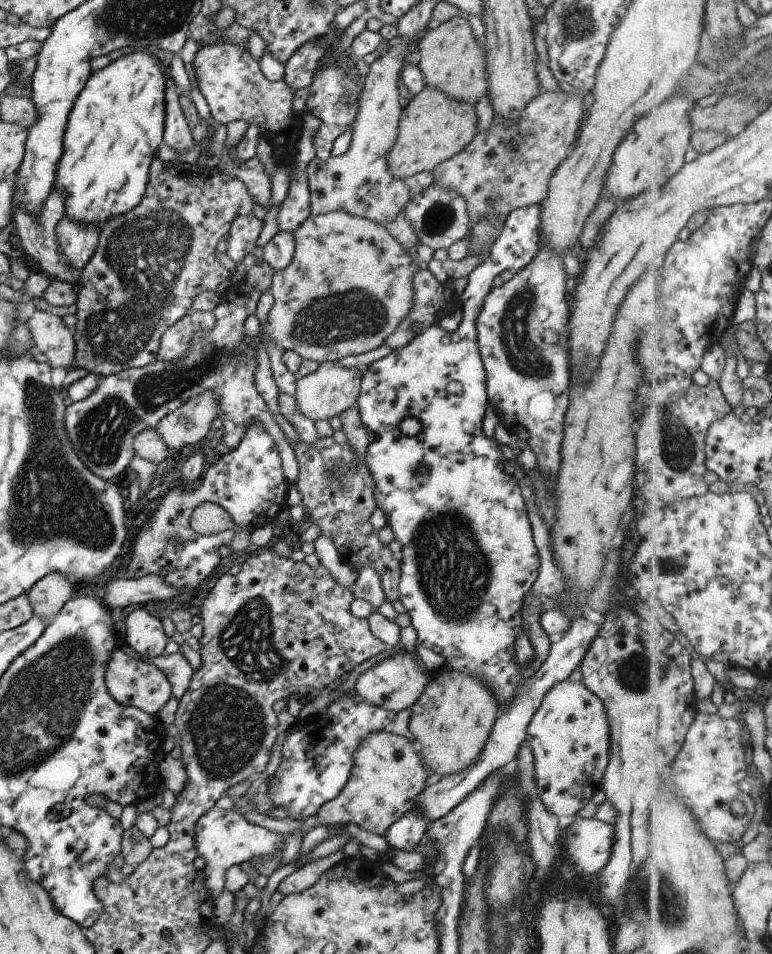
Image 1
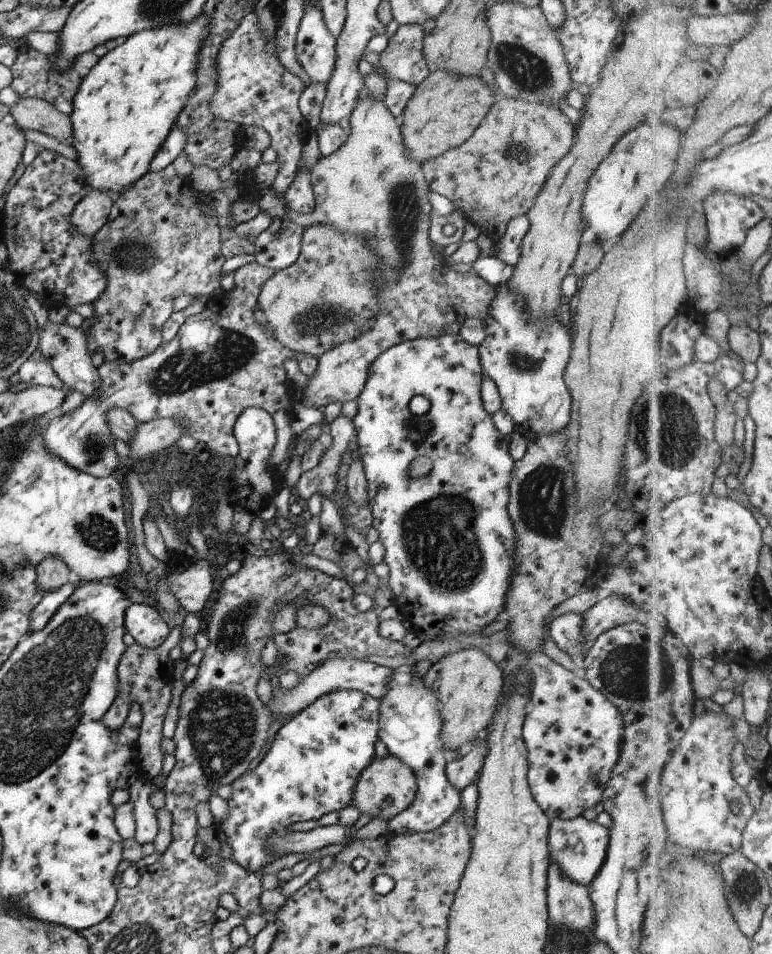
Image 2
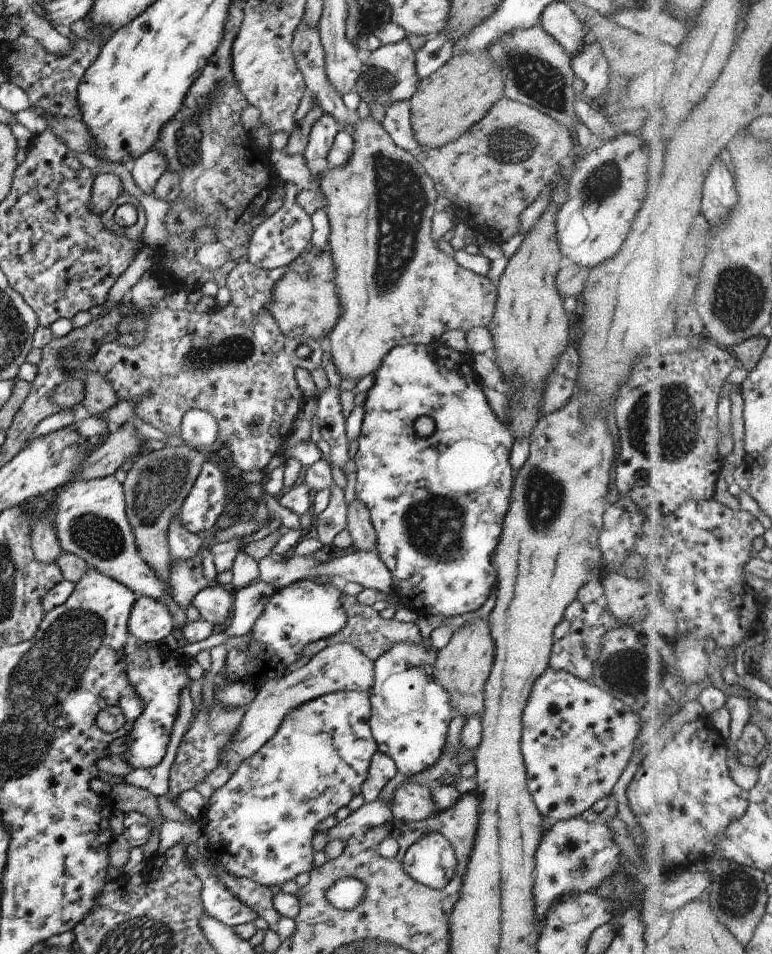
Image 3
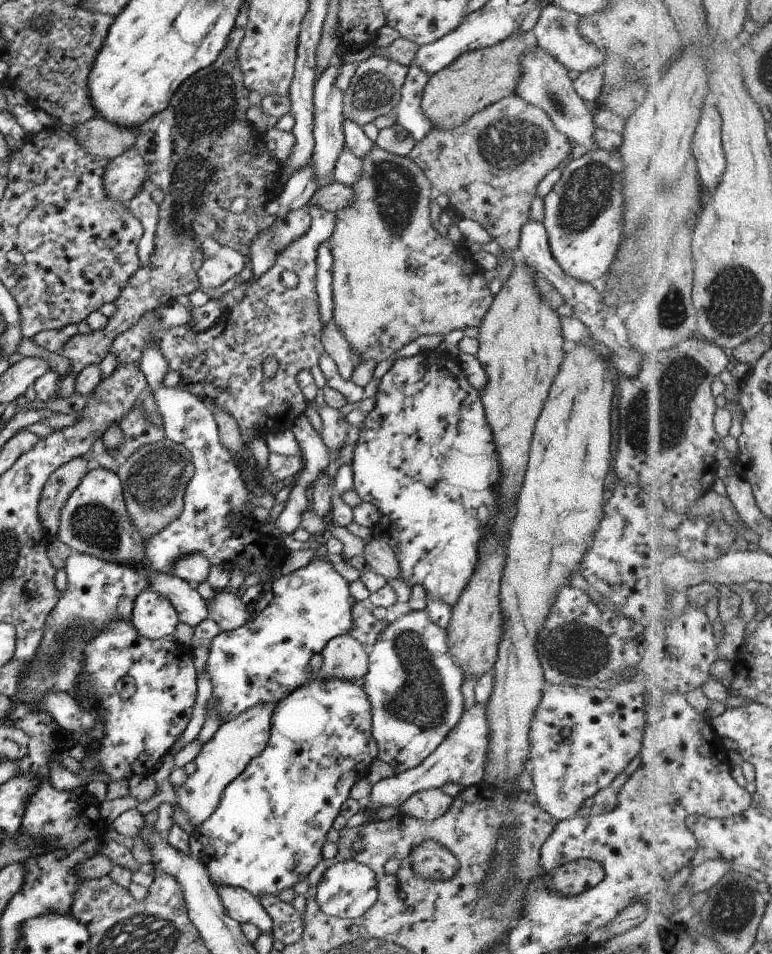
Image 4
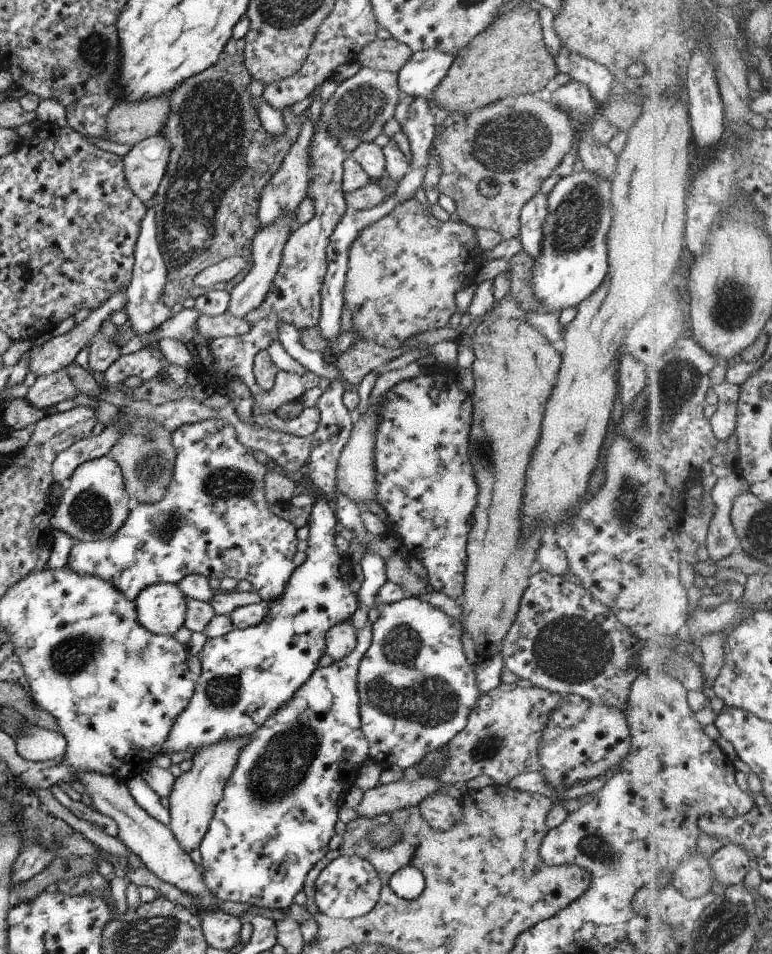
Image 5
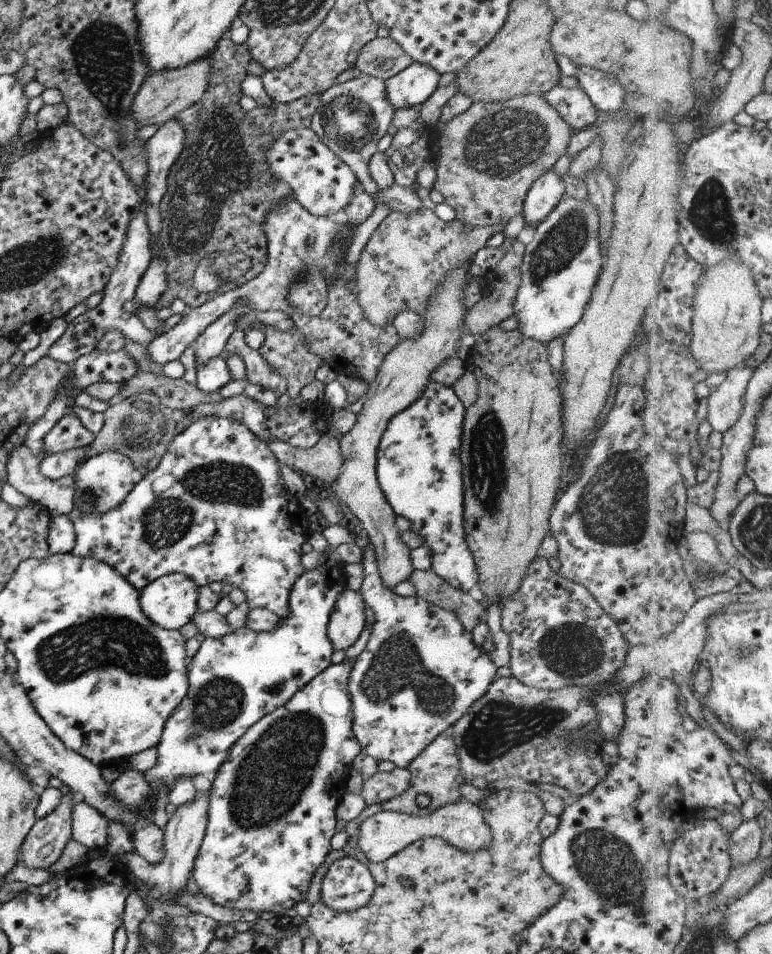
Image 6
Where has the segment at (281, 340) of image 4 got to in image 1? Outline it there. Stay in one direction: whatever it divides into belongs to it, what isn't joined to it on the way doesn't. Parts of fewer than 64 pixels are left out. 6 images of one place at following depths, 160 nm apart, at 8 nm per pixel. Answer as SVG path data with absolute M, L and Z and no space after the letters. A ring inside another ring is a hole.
M267 263L249 267L245 278L238 285L230 286L211 310L216 318L213 328L205 333L195 332L189 342L189 352L183 358L170 363L153 361L139 368L99 377L94 392L66 407L63 420L67 436L87 469L104 481L113 481L135 455L132 442L136 434L143 429L154 429L160 419L181 406L182 402L210 390L218 398L217 417L222 422L219 440L234 449L246 429L256 423L273 439L285 482L289 486L294 484L298 464L283 431L272 420L264 400L253 386L256 350L247 342L243 329L243 321L256 311L258 298L270 287L273 273Z

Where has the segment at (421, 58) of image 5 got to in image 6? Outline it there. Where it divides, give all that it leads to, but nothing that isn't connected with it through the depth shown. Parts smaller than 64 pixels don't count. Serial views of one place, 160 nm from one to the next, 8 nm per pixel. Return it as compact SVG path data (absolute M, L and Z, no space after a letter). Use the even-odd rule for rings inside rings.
M412 62L385 80L386 97L394 110L419 106L432 96L439 77L433 67Z

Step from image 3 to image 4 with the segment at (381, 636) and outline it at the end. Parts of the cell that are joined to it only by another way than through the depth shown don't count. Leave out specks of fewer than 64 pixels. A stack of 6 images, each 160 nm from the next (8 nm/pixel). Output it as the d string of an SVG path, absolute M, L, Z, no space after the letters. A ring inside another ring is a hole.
M355 601L350 609L352 623L347 633L369 651L388 622L385 619L375 619L365 602Z

